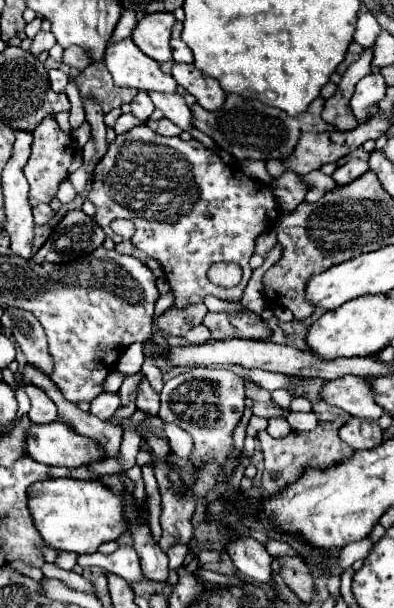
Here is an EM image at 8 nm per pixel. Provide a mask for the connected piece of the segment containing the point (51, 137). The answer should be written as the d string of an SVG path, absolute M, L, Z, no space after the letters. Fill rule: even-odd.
M54 117L42 119L42 123L36 127L36 131L32 131L32 135L34 135L34 143L32 143L32 155L26 163L26 179L30 183L28 203L30 207L36 207L36 203L50 203L56 197L60 183L68 179L68 167L72 163L76 147L72 137L58 127Z

